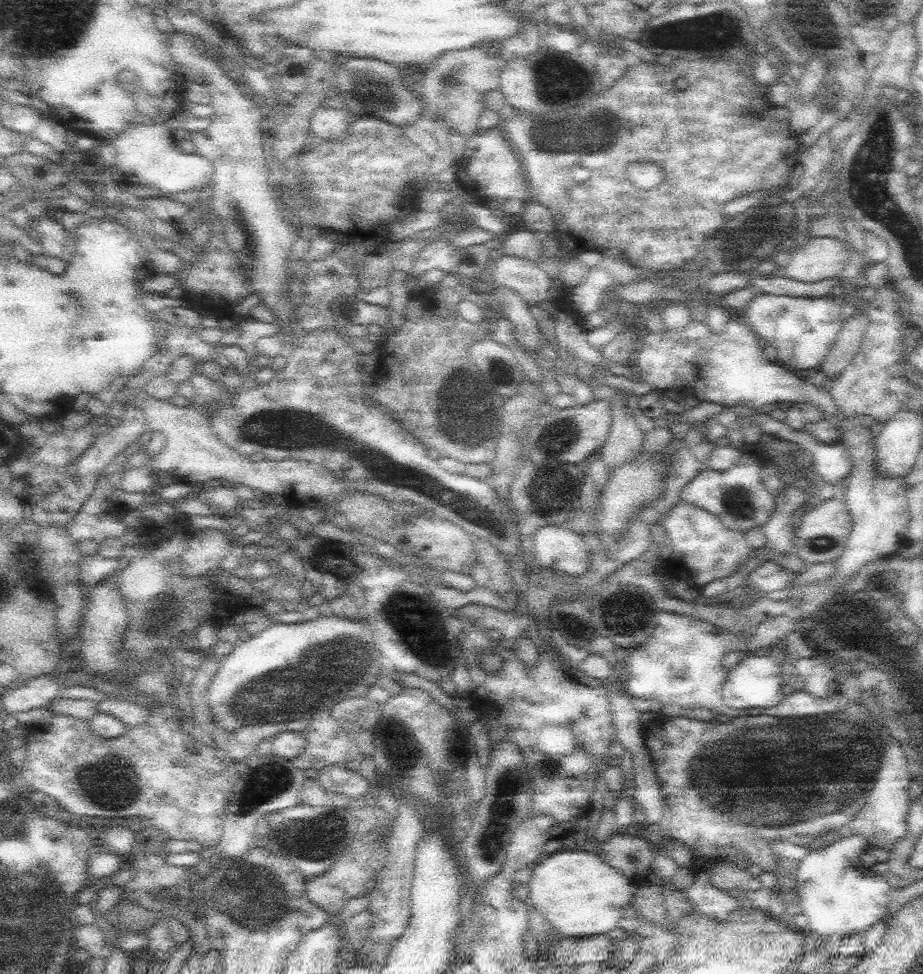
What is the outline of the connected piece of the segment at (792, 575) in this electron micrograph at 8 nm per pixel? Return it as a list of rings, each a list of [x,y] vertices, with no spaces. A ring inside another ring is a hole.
[[[773,560],[761,564],[759,568],[755,568],[749,574],[749,582],[761,590],[763,594],[767,592],[775,592],[775,590],[783,590],[789,588],[793,584],[793,580],[799,576],[799,570],[789,570]]]

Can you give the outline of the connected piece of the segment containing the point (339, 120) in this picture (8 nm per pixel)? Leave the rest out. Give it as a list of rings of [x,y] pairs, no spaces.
[[[321,104],[311,116],[311,140],[339,140],[347,134],[351,120],[353,116],[347,108],[335,110]]]

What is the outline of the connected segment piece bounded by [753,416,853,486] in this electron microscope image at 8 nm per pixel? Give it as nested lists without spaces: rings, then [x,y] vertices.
[[[753,416],[753,422],[757,422],[761,426],[761,432],[767,438],[773,436],[773,438],[797,444],[805,452],[811,452],[813,454],[811,456],[813,458],[813,468],[819,474],[819,478],[823,480],[823,486],[831,486],[839,478],[847,478],[851,474],[853,460],[851,460],[851,454],[847,452],[847,448],[841,442],[825,446],[825,444],[817,442],[817,438],[809,436],[805,430],[795,432],[785,422],[777,422],[773,418]]]

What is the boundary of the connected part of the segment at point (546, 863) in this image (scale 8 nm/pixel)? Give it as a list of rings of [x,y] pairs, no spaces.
[[[557,850],[541,858],[523,876],[523,884],[527,886],[527,904],[555,928],[559,938],[567,936],[573,940],[601,936],[619,928],[625,908],[637,892],[637,882],[613,870],[595,850]]]

